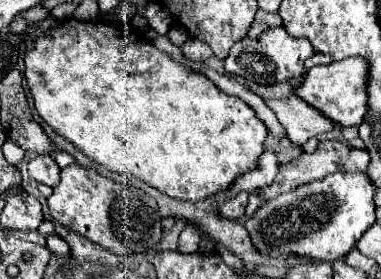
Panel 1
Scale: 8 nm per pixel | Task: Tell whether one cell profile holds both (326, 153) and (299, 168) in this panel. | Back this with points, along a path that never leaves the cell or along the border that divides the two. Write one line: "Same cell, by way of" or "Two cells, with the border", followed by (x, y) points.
Same cell, by way of (312, 166)

